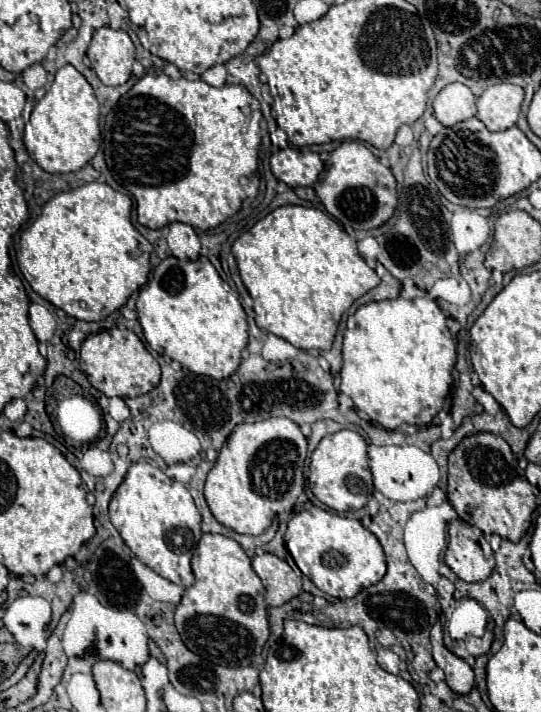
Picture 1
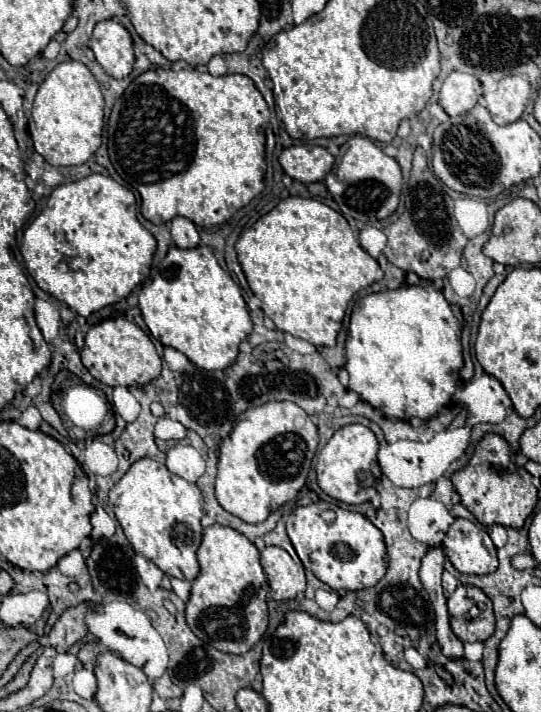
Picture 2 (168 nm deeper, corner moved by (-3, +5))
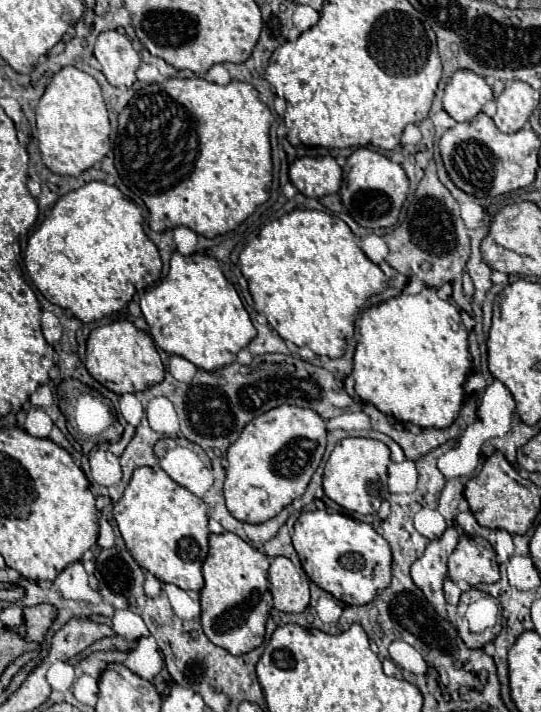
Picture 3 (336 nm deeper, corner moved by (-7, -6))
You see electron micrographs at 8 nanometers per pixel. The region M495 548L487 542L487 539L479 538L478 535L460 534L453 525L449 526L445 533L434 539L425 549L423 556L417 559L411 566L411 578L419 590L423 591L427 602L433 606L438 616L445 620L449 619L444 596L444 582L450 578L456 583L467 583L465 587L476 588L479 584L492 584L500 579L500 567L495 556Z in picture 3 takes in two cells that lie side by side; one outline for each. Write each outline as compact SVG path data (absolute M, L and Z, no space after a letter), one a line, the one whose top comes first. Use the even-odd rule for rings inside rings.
M453 525L445 533L434 539L425 549L423 556L411 566L411 578L419 590L423 591L427 602L433 606L438 616L449 619L444 596L444 582L448 578L448 559L457 548L460 531Z
M460 534L457 548L448 559L448 578L465 587L492 584L500 579L495 548L478 535Z

